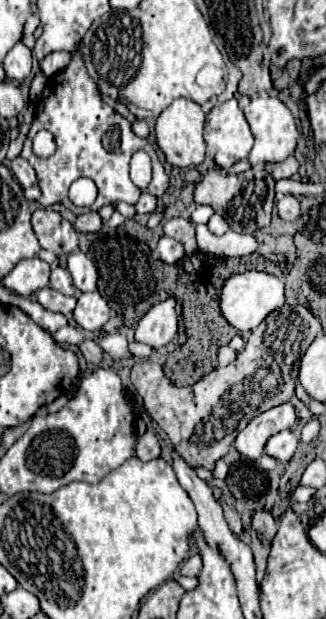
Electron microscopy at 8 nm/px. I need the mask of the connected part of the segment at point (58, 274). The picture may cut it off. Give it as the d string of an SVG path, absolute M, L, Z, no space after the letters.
M53 266L51 270L51 280L49 280L49 286L65 296L73 296L75 294L75 286L71 282L71 274L65 266Z

